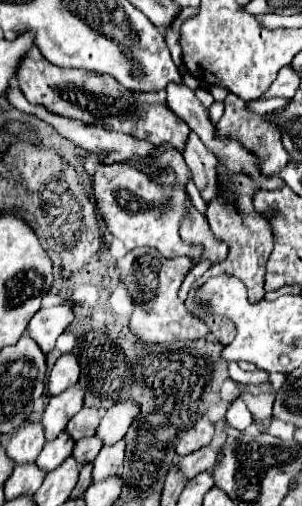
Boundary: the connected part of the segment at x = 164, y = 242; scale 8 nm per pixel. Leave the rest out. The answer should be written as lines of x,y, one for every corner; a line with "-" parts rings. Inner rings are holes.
169,147
161,155
147,160
141,164
153,170
169,168
177,173
177,189
161,189
155,181
155,177
149,175
143,169
137,169
137,165
114,163
103,165
95,173
95,201
99,211
105,217
107,231
121,239
127,249
135,247
155,247
163,257
199,257
203,253
201,245
185,243
179,235
181,219
187,217
187,183
191,181
189,167
183,161
183,155
177,153
177,149
-
145,221
149,221
149,233
145,229

